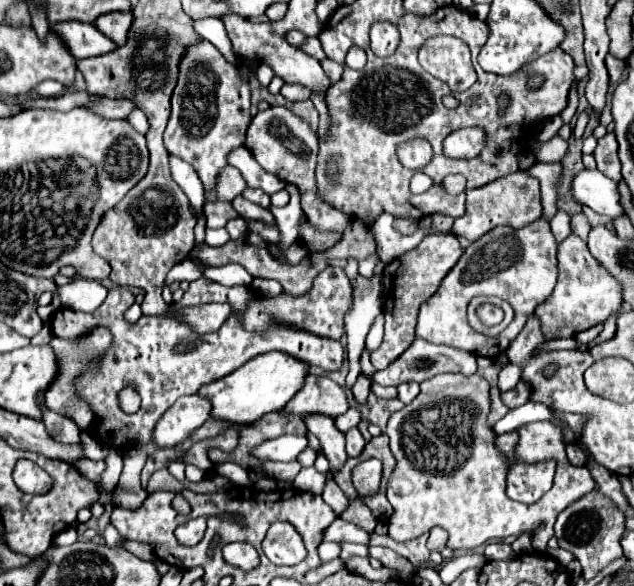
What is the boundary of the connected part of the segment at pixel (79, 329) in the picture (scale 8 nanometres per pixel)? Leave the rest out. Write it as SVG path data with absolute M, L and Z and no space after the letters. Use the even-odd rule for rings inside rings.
M200 278L190 282L190 288L184 292L182 302L176 306L194 306L194 304L206 304L206 302L230 302L234 308L234 316L226 320L226 324L214 332L214 334L196 334L182 322L174 318L152 318L142 316L138 322L130 324L124 318L124 312L132 306L132 292L124 288L112 288L104 300L104 304L92 312L74 312L70 308L60 308L54 312L52 318L52 332L58 338L64 340L76 340L86 334L90 334L96 326L104 326L112 332L114 340L110 348L104 352L104 356L88 366L84 374L78 376L78 396L86 398L90 402L90 410L94 410L96 424L92 428L94 436L104 442L106 446L112 446L116 450L126 450L126 446L144 446L152 440L152 428L156 420L170 408L180 396L194 394L202 384L218 380L236 368L240 368L244 362L258 354L266 354L270 350L286 352L308 366L318 366L322 370L340 370L344 364L344 346L338 340L320 338L302 330L292 328L280 328L270 330L266 334L250 334L242 328L238 322L238 314L246 308L246 302L258 296L250 286L232 286L226 288L222 284L216 284L212 280ZM124 386L134 386L140 392L142 406L136 414L126 416L118 408L118 390Z

